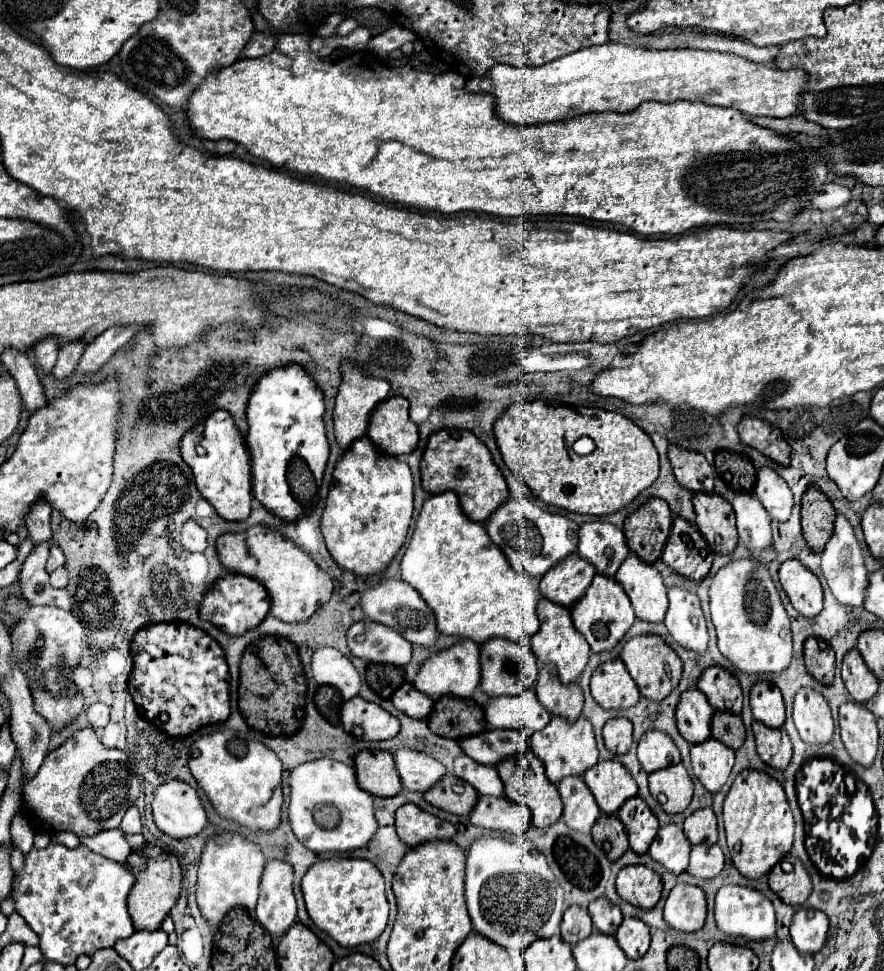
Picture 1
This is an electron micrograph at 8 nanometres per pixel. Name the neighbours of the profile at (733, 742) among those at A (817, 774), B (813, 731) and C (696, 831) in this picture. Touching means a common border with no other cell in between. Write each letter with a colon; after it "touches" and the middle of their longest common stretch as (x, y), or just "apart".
A: apart
B: apart
C: apart

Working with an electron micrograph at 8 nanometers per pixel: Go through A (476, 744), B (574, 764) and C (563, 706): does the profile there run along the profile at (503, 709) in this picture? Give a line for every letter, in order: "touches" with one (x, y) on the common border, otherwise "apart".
A: touches (510, 728)
B: touches (544, 727)
C: touches (540, 702)

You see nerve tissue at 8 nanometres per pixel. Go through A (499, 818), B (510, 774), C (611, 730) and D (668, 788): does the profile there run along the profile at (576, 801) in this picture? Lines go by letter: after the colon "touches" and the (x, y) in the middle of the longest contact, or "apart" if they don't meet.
A: apart
B: touches (561, 801)
C: apart
D: apart

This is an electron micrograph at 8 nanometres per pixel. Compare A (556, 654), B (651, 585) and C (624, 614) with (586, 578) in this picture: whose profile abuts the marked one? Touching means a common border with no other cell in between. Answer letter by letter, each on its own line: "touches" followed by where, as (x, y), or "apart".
A: touches (556, 603)
B: apart
C: touches (584, 592)

